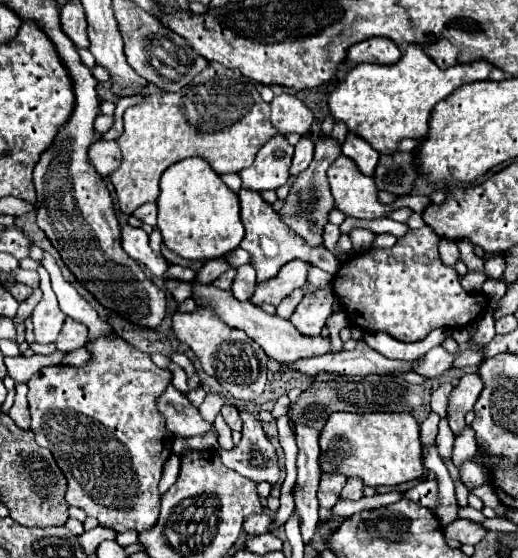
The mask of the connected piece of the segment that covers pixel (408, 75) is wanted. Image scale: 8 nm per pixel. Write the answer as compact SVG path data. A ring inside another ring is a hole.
M408 44L400 56L400 60L396 64L358 64L356 68L352 68L348 72L348 76L344 78L344 82L330 94L330 112L334 114L336 120L342 120L348 124L348 130L356 132L358 136L362 136L374 150L382 152L382 154L390 154L396 150L398 142L402 138L422 138L428 130L428 116L434 104L438 104L440 100L444 100L446 96L450 96L456 88L460 88L462 84L468 82L476 82L476 80L486 80L490 70L494 68L490 62L478 60L472 64L458 64L458 66L450 66L446 70L438 68L436 62L426 54L428 44Z

